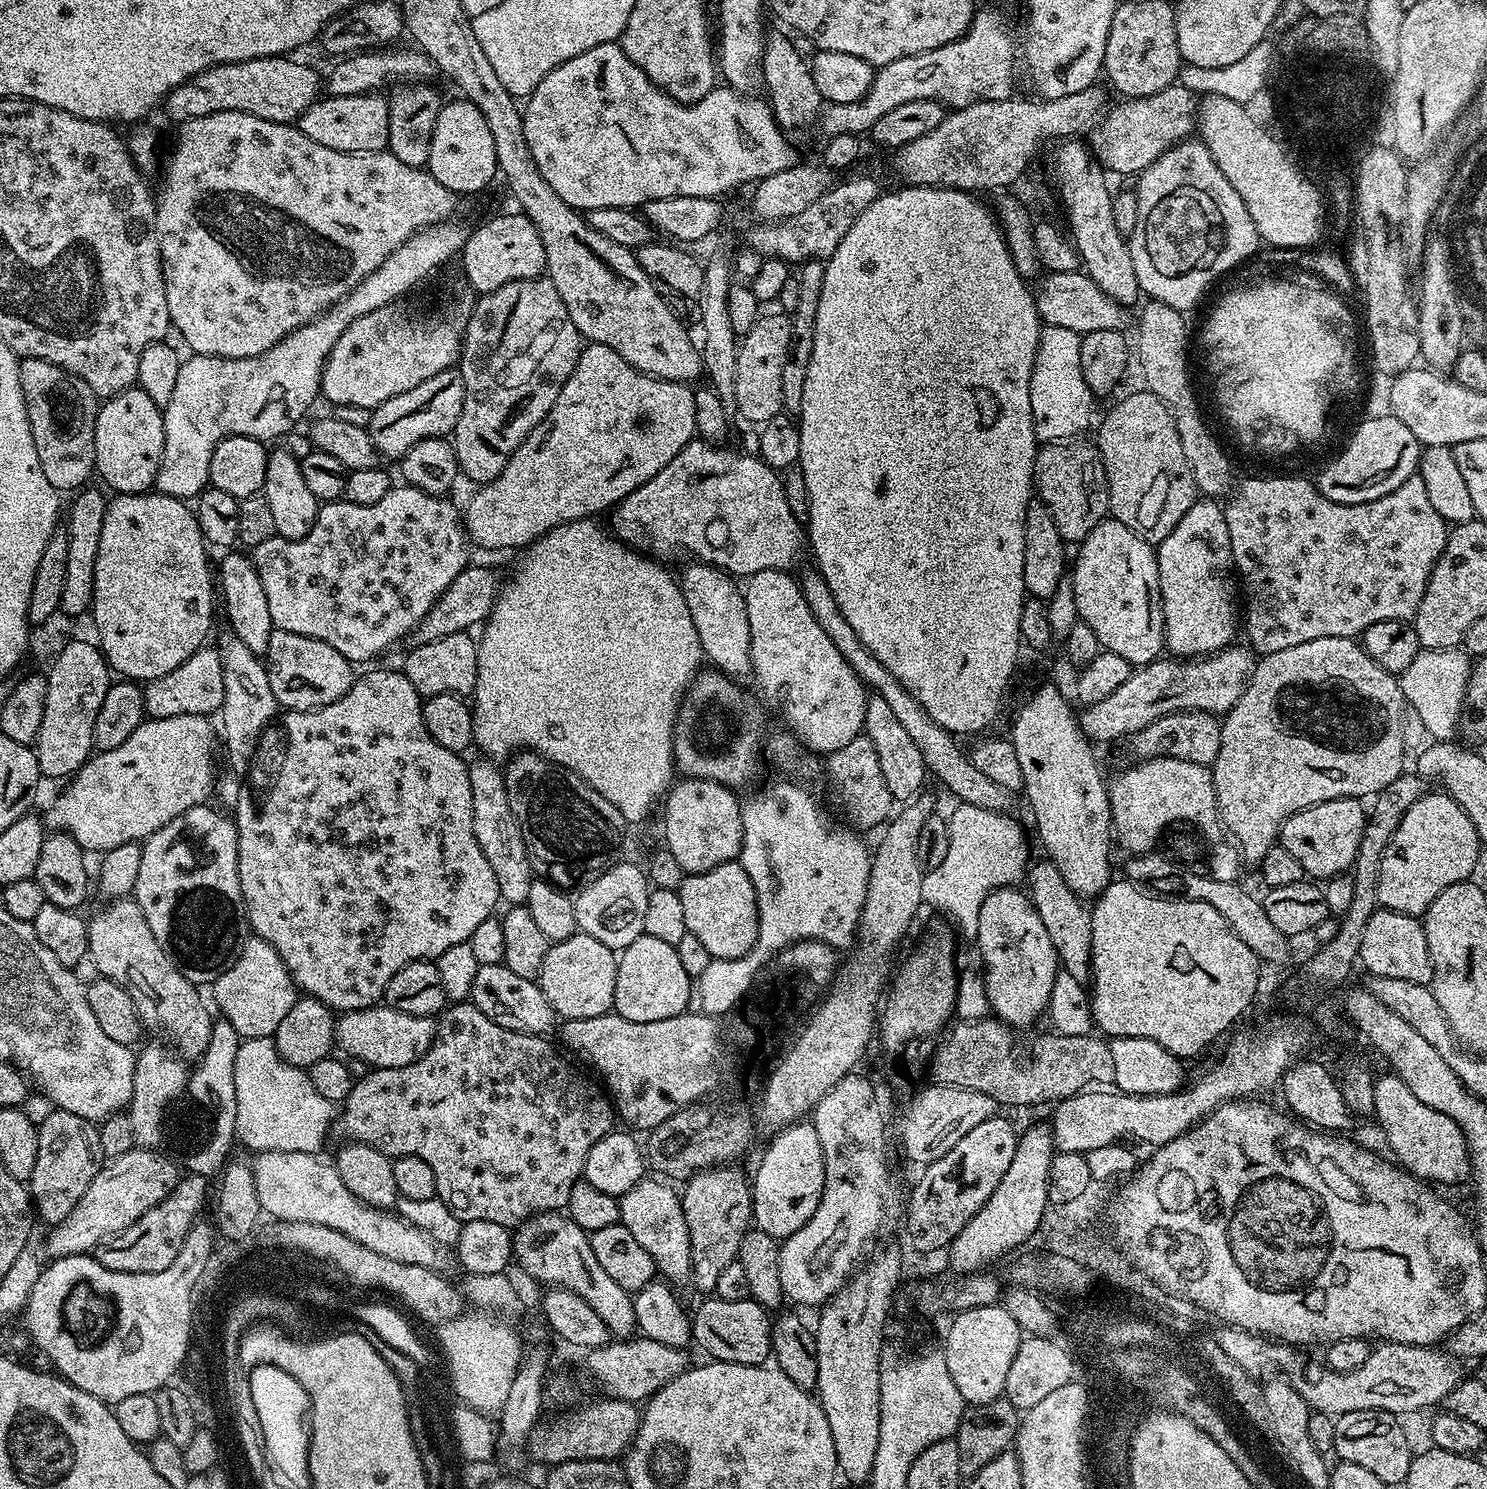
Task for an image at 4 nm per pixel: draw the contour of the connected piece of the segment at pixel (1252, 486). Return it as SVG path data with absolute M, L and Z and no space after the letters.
M1417 474L1406 478L1402 486L1390 490L1382 498L1374 498L1365 504L1335 504L1320 493L1319 487L1300 476L1252 476L1235 485L1231 493L1232 501L1223 505L1226 518L1226 530L1230 530L1230 550L1232 562L1238 573L1242 592L1248 595L1248 605L1242 608L1242 628L1248 631L1247 643L1257 653L1267 654L1278 650L1290 650L1290 646L1302 646L1302 642L1314 642L1314 638L1327 636L1359 637L1367 628L1374 626L1374 622L1383 620L1411 621L1418 610L1418 602L1422 602L1422 594L1428 585L1430 574L1442 554L1448 541L1449 525L1435 512L1429 495L1426 494L1423 478Z

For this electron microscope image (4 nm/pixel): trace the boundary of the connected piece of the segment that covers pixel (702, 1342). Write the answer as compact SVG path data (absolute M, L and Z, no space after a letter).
M704 1298L691 1313L692 1338L695 1347L709 1352L712 1360L731 1364L763 1365L772 1355L772 1320L769 1313L749 1298L742 1302L726 1302L715 1298Z

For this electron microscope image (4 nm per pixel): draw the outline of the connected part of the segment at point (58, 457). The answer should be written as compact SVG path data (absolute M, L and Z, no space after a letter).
M42 358L20 360L20 381L22 382L22 398L30 422L30 434L34 438L34 450L38 450L38 462L42 462L42 474L46 474L46 482L50 482L50 486L54 486L61 494L67 494L67 492L72 494L83 489L91 481L88 479L93 479L96 470L94 426L98 411L97 396L90 390L90 386L86 386L86 382L82 382L82 378Z

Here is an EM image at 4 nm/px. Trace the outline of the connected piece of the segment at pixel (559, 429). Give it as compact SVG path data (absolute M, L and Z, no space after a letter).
M589 343L581 351L570 378L566 378L554 406L550 406L550 410L546 414L546 418L542 418L542 422L538 422L538 426L534 426L534 430L530 430L530 434L520 443L518 450L514 450L514 454L506 462L502 472L488 484L479 485L475 489L476 493L469 498L468 505L465 508L463 506L462 521L467 539L471 543L473 540L480 548L523 550L529 544L533 544L539 536L545 536L551 528L557 528L559 524L568 524L571 520L596 518L599 517L599 512L606 511L605 513L607 513L609 510L615 509L620 501L625 500L634 490L638 490L638 486L650 482L650 478L654 478L658 474L658 470L662 470L662 466L666 466L666 462L675 458L696 436L693 395L693 389L688 384L680 384L676 380L656 380L653 376L648 376L645 372L639 372L634 366L630 366L617 352L610 350L610 346Z

